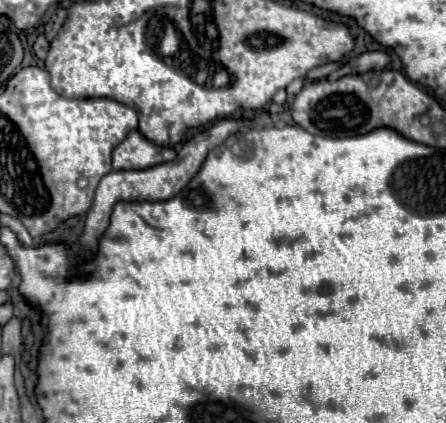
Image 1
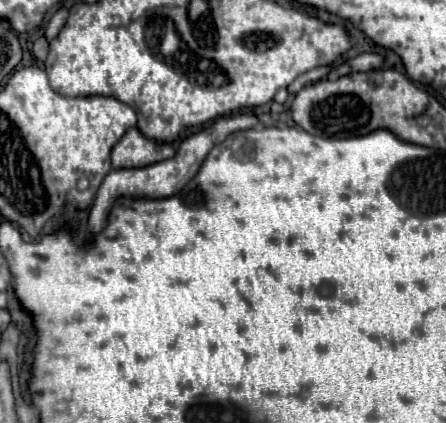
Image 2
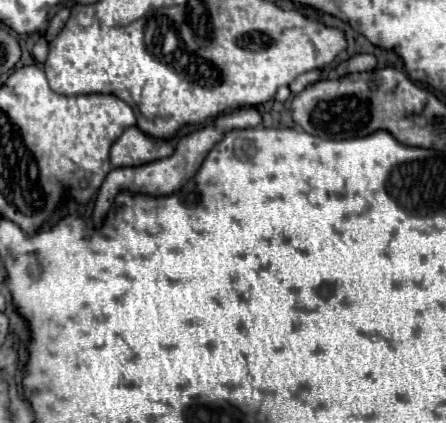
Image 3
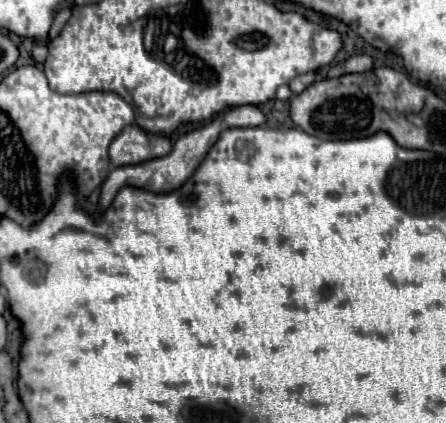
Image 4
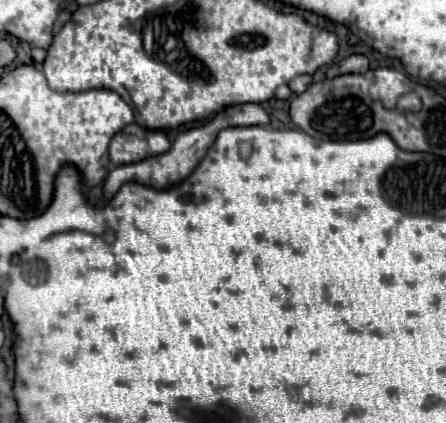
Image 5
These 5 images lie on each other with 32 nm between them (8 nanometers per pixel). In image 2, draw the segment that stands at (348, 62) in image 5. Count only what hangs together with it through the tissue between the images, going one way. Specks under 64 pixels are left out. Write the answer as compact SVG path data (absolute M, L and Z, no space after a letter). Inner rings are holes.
M366 52L366 54L360 54L350 60L350 66L354 72L368 72L368 70L380 68L382 64L384 64L384 56L374 54L374 52Z

